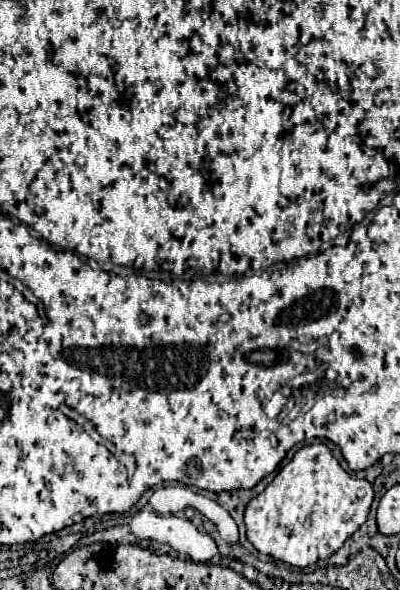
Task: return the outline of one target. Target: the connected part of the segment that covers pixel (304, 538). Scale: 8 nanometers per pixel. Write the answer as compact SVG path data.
M326 444L302 446L266 490L248 502L244 512L246 536L258 552L306 568L336 552L366 522L372 500L372 484L350 476Z

